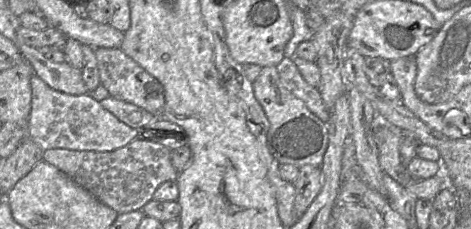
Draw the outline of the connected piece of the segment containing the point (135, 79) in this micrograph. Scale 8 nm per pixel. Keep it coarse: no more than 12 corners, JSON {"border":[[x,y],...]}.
{"border":[[120,47],[95,48],[110,97],[162,116],[164,89]]}

